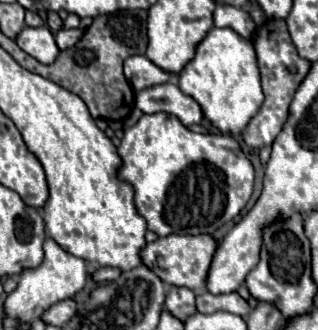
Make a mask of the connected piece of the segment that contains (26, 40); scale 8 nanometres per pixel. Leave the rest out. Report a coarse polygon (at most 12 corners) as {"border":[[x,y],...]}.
{"border":[[26,26],[16,44],[42,64],[60,54],[46,26]]}

